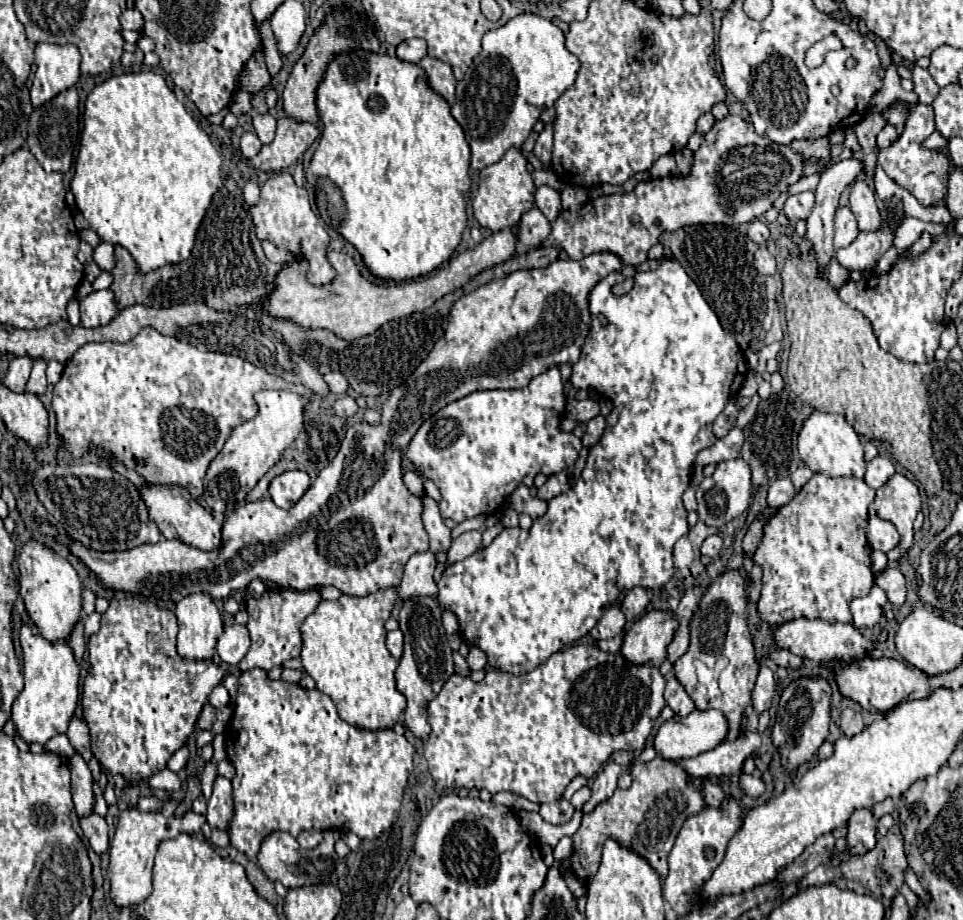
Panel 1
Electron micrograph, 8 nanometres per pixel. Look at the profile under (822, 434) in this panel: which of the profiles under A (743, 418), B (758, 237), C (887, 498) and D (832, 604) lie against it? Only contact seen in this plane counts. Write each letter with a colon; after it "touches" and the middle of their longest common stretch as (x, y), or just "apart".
A: apart
B: apart
C: apart
D: touches (838, 476)

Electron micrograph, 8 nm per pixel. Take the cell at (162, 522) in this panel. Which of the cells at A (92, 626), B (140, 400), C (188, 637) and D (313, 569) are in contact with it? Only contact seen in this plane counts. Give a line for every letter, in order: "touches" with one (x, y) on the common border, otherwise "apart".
A: apart
B: touches (178, 485)
C: apart
D: touches (193, 545)

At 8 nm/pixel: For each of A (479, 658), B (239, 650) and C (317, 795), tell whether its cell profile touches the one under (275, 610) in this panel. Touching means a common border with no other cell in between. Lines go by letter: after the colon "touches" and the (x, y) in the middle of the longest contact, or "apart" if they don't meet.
A: apart
B: touches (248, 646)
C: touches (256, 668)

